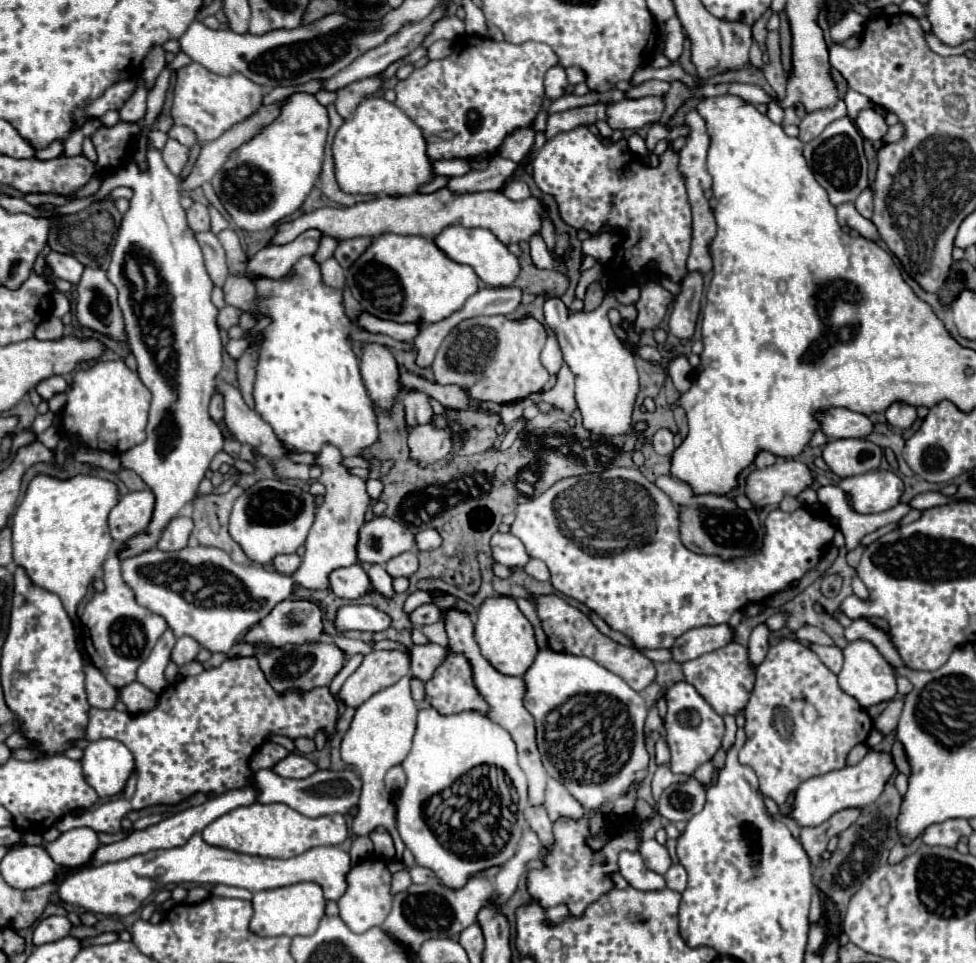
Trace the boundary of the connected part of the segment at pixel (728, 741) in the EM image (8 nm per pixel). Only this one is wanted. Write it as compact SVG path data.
M724 714L724 724L726 724L726 732L724 732L724 740L722 740L722 748L728 750L734 742L734 734L736 734L736 722L734 722L734 716L730 714Z

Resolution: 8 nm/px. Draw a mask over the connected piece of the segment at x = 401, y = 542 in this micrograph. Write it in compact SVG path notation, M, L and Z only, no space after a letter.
M376 516L360 528L358 560L362 564L386 564L408 550L416 552L416 540L408 524L401 520Z

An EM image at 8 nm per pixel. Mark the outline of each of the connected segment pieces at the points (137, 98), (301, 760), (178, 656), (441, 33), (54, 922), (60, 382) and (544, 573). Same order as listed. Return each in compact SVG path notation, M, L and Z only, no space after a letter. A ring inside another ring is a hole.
M140 80L140 86L136 88L132 98L120 110L120 120L136 124L144 120L144 114L146 114L146 88L144 88L144 82Z
M288 754L286 758L282 758L282 762L276 762L272 766L272 772L282 778L308 778L316 770L318 768L300 754Z
M182 636L176 640L176 646L172 650L172 662L176 662L178 666L184 666L192 662L198 652L200 652L200 644L190 636Z
M442 18L436 28L432 30L432 34L426 36L424 40L424 46L428 48L432 42L440 40L440 38L448 38L448 40L454 40L458 38L458 34L464 34L464 26L460 26L458 18Z
M66 916L44 918L32 934L32 944L42 946L42 944L48 944L48 942L56 942L56 940L68 936L70 928L72 928L72 924Z
M52 376L52 378L46 378L46 380L42 380L42 382L36 386L38 394L42 396L42 400L50 400L54 394L66 392L66 388L68 388L68 384L66 384L66 380L64 380L62 376Z
M532 558L526 566L524 566L524 572L536 580L550 580L550 572L548 572L548 566L542 562L542 560L536 560Z

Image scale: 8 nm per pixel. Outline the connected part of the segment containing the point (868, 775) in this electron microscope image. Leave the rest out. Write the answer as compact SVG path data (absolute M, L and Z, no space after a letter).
M870 750L862 758L862 762L856 764L856 766L846 766L842 770L832 770L828 774L822 774L822 776L816 776L816 778L810 778L810 780L802 782L798 786L798 790L794 792L792 810L786 816L792 818L798 826L820 826L822 822L826 822L832 814L836 814L840 810L864 808L864 806L878 800L878 796L884 790L884 784L894 774L894 770L896 770L896 766L894 766L894 762L888 754Z

